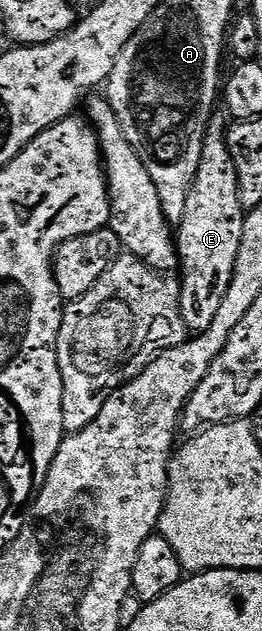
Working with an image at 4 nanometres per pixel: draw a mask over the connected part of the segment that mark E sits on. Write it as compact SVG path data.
M215 113L206 126L200 169L196 169L196 177L190 182L184 217L176 225L178 266L182 275L178 300L184 325L190 333L203 331L212 325L220 309L220 301L224 301L224 293L228 293L236 265L236 253L240 253L240 233L244 233L246 211L240 201L238 174L226 140L227 130L227 116Z

